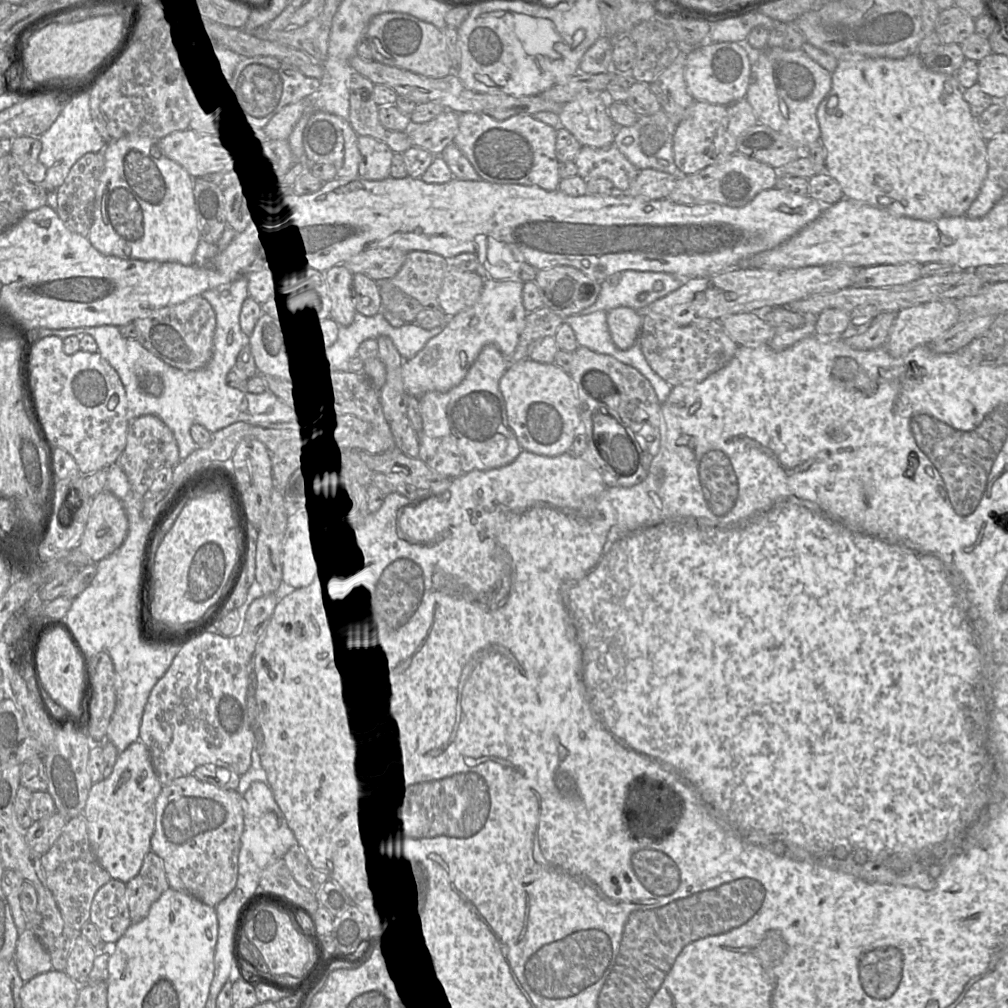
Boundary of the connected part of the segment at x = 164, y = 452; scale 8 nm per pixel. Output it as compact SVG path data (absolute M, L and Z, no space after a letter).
M143 415L130 421L126 446L118 458L117 464L126 474L135 496L145 498L159 469L175 467L179 461L176 439L160 418L154 415Z

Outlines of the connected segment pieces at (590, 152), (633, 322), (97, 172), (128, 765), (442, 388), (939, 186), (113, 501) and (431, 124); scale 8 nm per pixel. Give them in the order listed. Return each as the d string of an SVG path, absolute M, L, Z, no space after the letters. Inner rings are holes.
M614 144L607 148L582 146L573 161L580 177L607 178L617 193L626 193L640 171Z
M617 307L607 312L607 324L613 343L621 350L632 347L639 338L642 312L630 307Z
M103 151L87 153L71 167L56 190L56 212L71 230L87 237L92 225L98 180L104 170Z
M140 740L119 753L109 777L92 784L83 815L93 853L112 879L127 883L139 873L145 855L151 851L155 802L162 788L150 752Z
M485 279L478 301L470 308L448 318L445 328L439 335L430 339L415 357L403 362L402 377L409 395L420 398L428 392L447 392L456 387L463 381L482 348L488 344L496 345L506 358L510 358L525 327L528 313L522 299L524 283L518 279L496 281Z
M918 53L901 59L852 57L838 61L838 66L832 73L831 90L817 108L817 120L821 133L820 141L827 150L824 171L839 183L844 198L865 202L897 216L921 220L965 215L978 196L987 175L987 141L980 134L977 119L971 114L970 106L963 97L964 89L956 79L956 75L930 71L925 67L922 56Z
M104 489L92 498L79 549L92 563L98 563L124 542L128 519L121 501Z
M445 110L432 120L412 125L408 131L413 146L441 156L446 146L453 143L458 131L459 113Z

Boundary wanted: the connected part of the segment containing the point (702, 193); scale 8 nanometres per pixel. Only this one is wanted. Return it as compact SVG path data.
M735 153L722 162L708 166L693 175L678 177L667 199L682 205L719 203L742 207L761 191L774 188L778 175L778 171L773 167Z

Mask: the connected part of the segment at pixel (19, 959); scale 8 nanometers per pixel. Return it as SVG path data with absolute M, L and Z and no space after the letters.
M29 928L18 936L14 959L18 973L24 982L52 970L49 953Z

